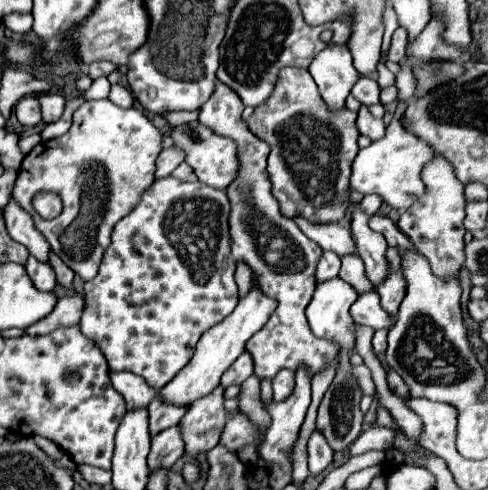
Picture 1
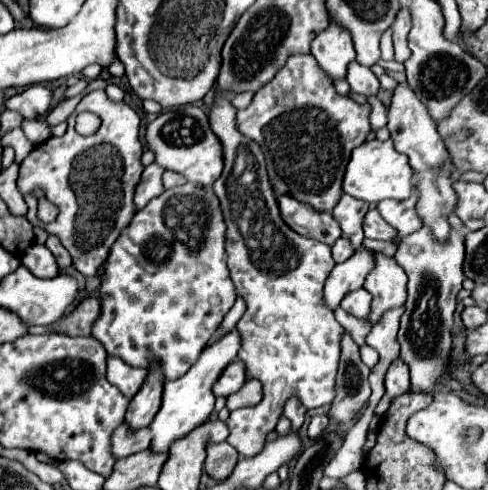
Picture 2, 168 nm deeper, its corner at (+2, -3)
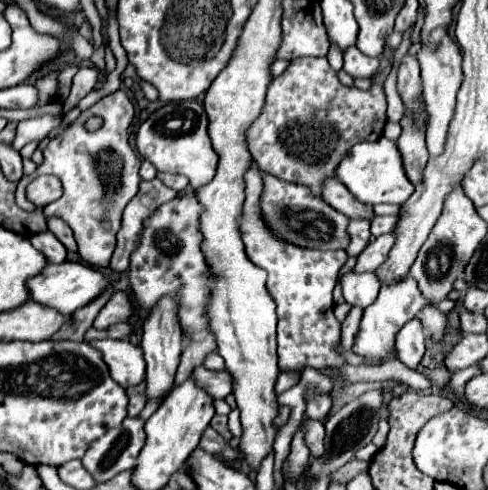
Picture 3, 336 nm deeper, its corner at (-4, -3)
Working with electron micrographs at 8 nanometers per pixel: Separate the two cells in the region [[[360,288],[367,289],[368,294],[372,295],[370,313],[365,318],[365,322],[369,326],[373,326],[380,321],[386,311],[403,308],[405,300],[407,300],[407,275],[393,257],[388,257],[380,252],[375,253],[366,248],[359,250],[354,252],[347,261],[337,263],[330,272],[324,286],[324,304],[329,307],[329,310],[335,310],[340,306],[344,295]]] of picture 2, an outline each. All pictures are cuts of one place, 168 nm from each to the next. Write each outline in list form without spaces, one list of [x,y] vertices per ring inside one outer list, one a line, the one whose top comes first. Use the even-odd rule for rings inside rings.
[[[370,249],[359,250],[343,261],[337,263],[330,272],[324,286],[324,304],[329,310],[340,306],[342,298],[350,291],[363,288],[366,276],[371,274],[376,265],[376,253]]]
[[[376,252],[376,265],[366,276],[363,289],[372,295],[370,313],[365,322],[373,326],[386,311],[403,308],[407,300],[407,275],[396,259]]]

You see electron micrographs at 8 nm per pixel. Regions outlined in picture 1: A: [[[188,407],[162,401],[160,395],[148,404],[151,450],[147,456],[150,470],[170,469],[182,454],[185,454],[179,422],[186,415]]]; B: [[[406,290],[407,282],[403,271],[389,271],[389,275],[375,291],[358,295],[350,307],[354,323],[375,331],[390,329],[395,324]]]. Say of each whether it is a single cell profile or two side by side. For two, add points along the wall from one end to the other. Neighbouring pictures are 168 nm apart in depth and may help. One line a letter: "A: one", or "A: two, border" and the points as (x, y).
A: two, border (178, 424), (175, 423), (170, 427), (166, 427), (151, 437)
B: two, border (375, 290), (379, 296), (380, 305), (395, 318)

